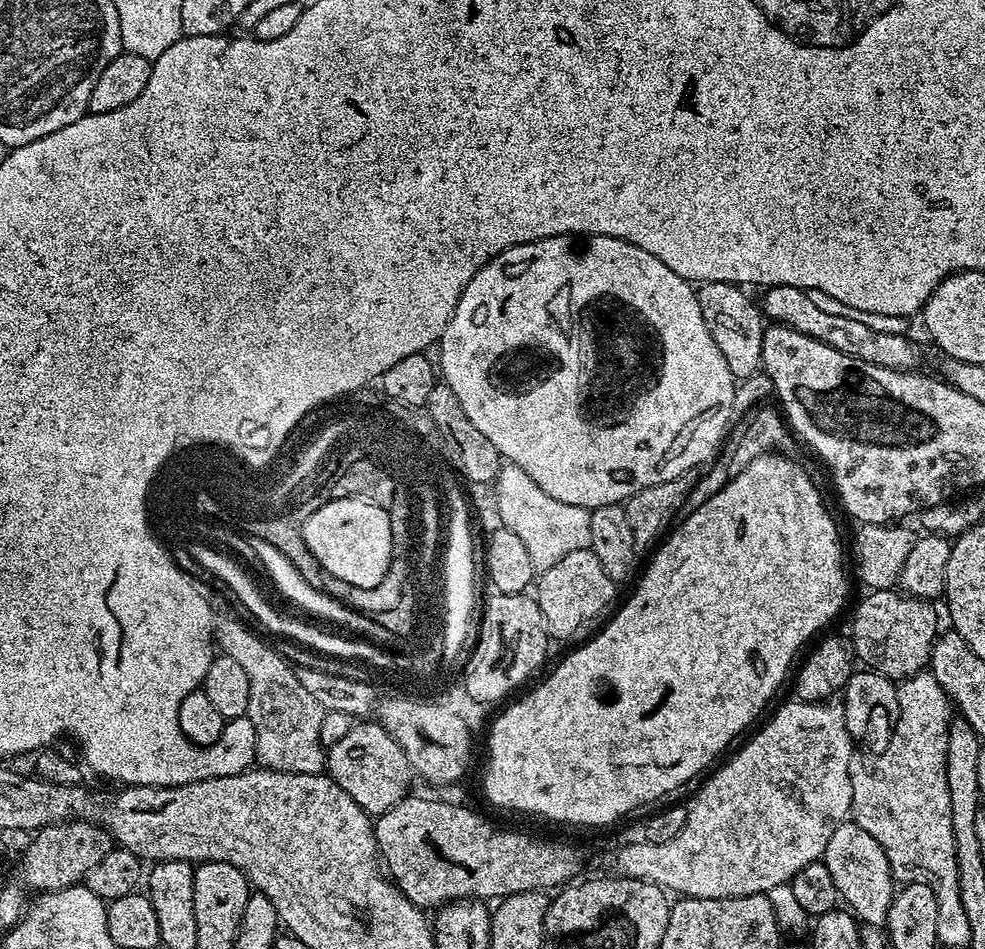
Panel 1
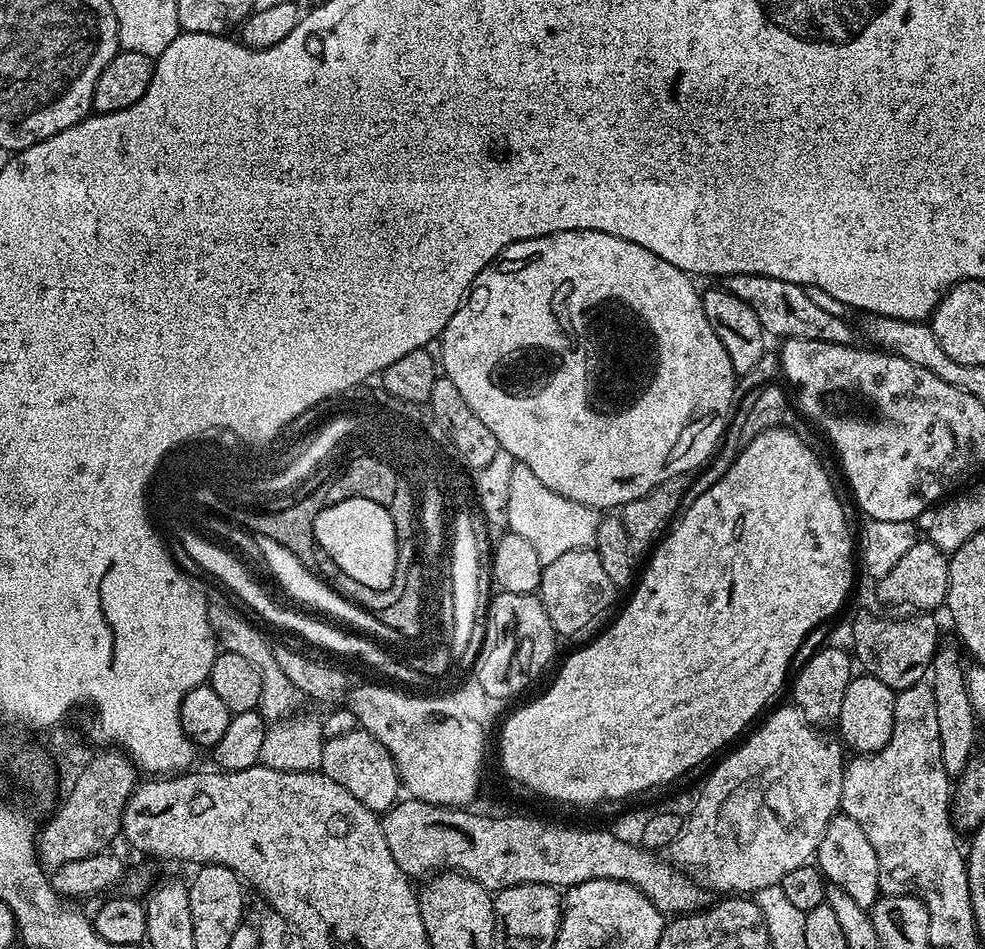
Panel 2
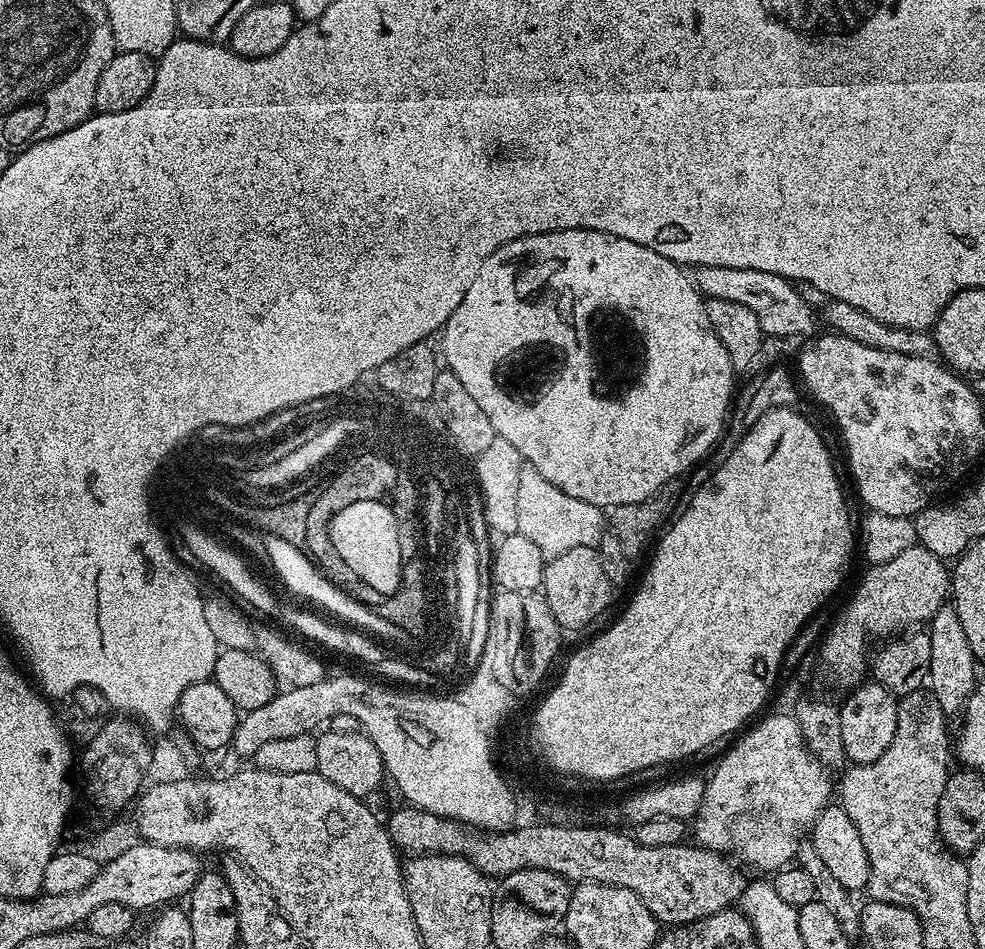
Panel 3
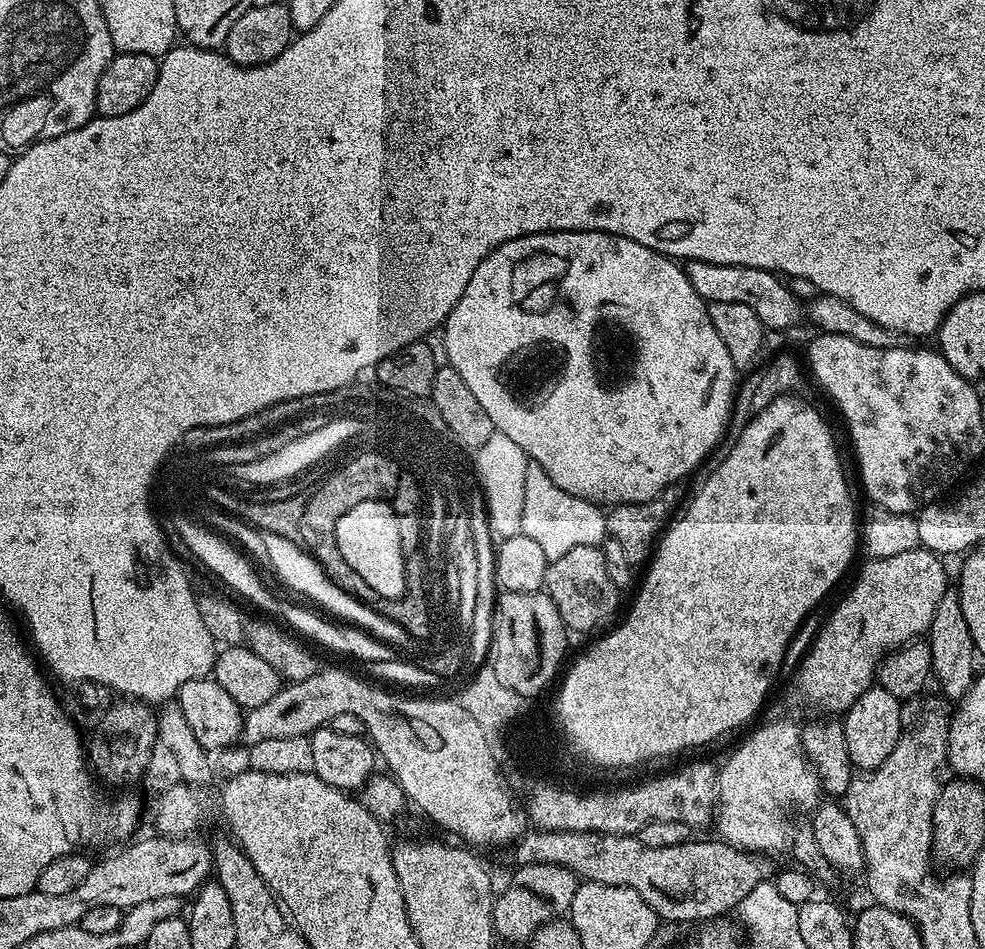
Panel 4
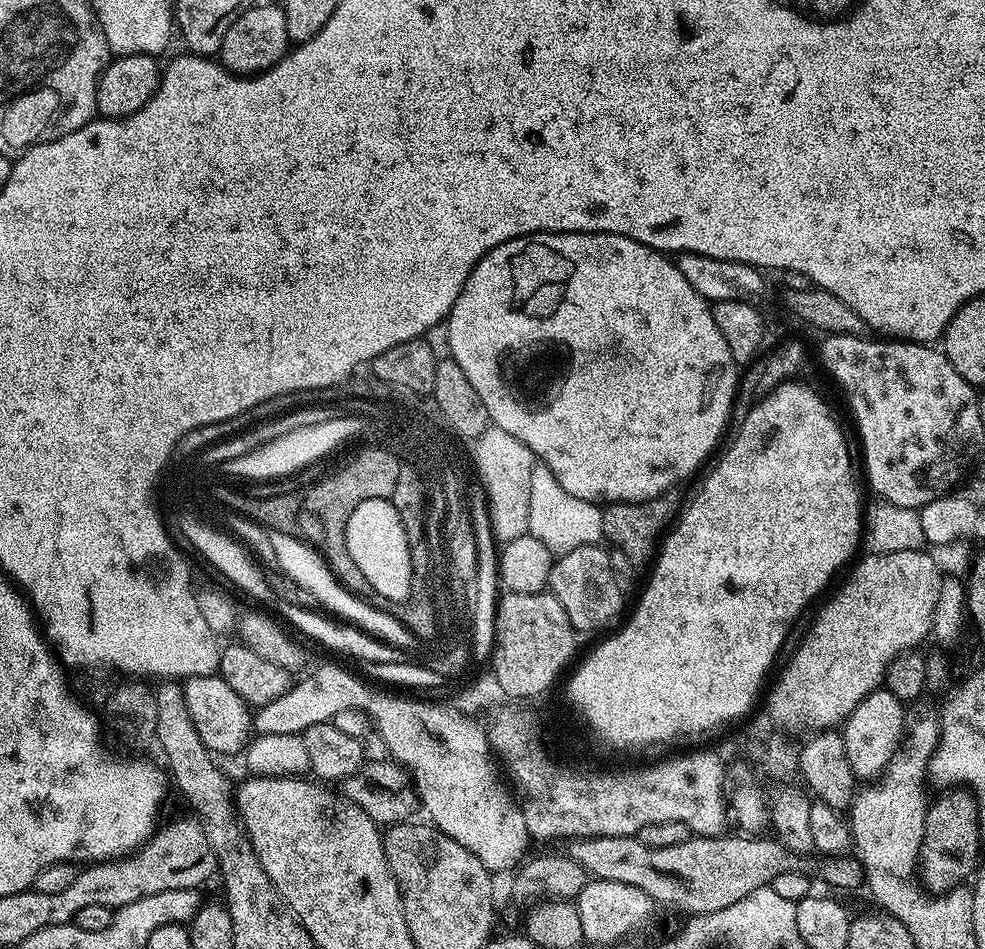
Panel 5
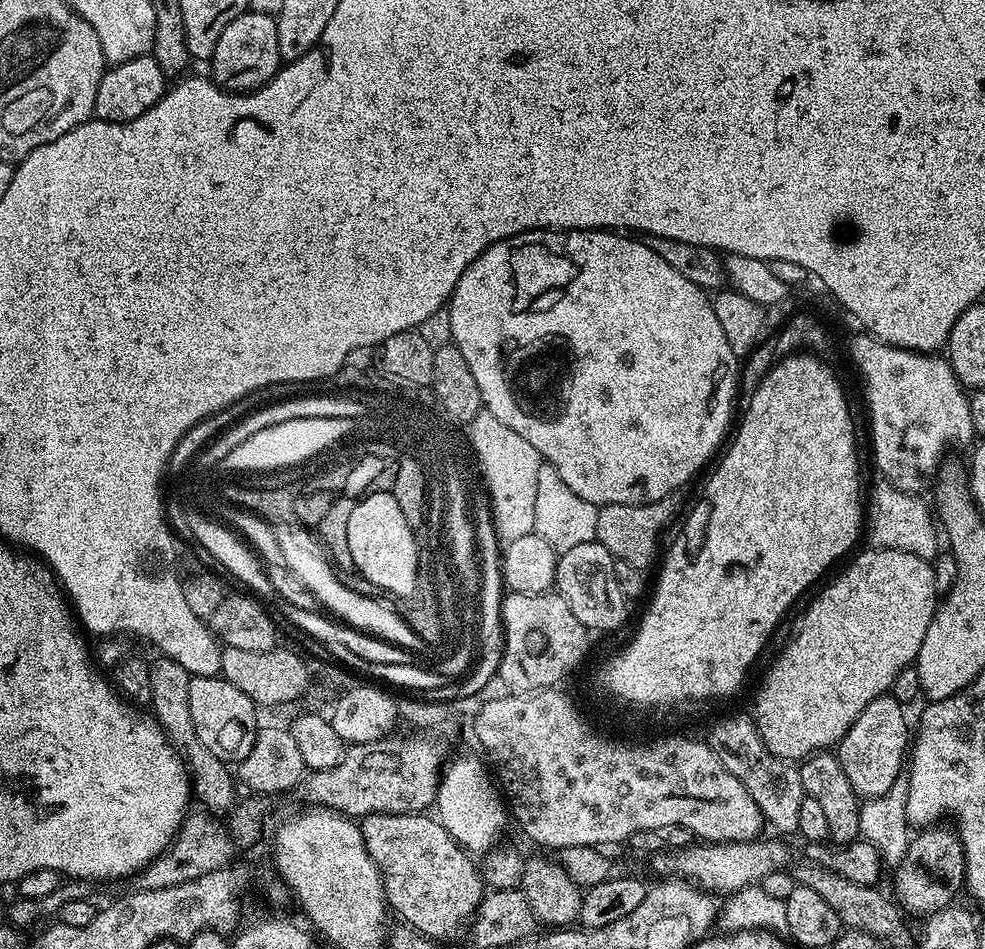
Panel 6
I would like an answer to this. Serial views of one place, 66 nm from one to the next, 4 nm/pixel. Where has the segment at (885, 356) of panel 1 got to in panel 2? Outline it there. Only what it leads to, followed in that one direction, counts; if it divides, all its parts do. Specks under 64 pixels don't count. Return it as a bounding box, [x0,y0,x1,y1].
[726,274,857,344]

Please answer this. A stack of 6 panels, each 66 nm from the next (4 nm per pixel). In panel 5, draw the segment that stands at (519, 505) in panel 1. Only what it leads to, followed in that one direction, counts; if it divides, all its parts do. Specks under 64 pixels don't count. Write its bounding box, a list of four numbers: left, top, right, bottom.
[528,463,604,554]

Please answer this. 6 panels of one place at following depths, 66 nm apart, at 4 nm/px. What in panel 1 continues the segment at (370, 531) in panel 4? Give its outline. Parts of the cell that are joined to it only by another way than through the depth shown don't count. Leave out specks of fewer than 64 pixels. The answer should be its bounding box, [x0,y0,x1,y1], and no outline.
[303,496,392,588]

